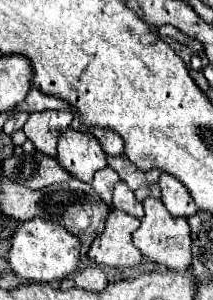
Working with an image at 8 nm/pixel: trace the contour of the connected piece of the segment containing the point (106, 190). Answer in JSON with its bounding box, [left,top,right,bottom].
[91,167,119,203]

